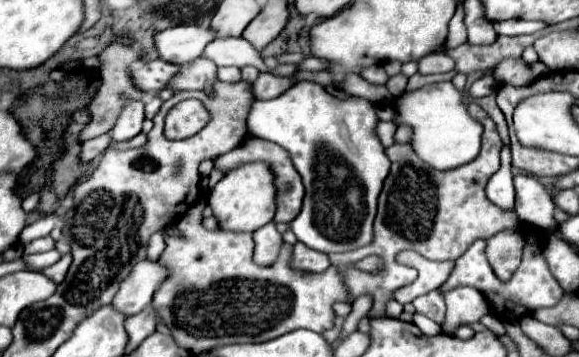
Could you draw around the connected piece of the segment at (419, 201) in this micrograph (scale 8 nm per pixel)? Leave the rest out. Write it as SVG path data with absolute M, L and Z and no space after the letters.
M474 102L468 104L468 112L474 120L478 120L484 126L480 154L460 168L434 170L424 160L418 158L418 154L410 144L394 144L386 148L392 168L388 178L384 180L384 188L378 198L374 240L368 246L362 246L352 252L328 254L330 262L340 266L350 266L352 262L358 262L370 254L380 256L384 260L384 266L378 272L364 272L356 268L346 270L346 284L348 290L352 292L352 298L360 294L372 294L374 304L372 310L368 312L370 318L384 316L384 304L392 298L392 292L416 280L414 268L394 264L396 262L394 256L400 250L404 250L404 246L412 246L428 260L456 260L464 252L462 246L470 246L474 240L480 238L490 238L492 234L504 228L518 226L514 212L502 212L486 198L486 184L492 178L492 174L500 170L502 140L496 132L496 126L490 120L490 116Z

